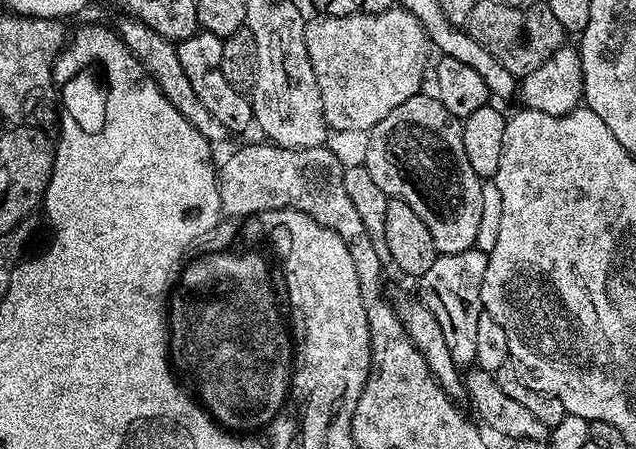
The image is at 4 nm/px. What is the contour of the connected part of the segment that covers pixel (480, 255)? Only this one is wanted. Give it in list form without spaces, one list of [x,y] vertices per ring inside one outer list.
[[[475,249],[449,255],[437,254],[434,265],[430,265],[430,269],[426,269],[426,273],[418,279],[418,298],[426,304],[430,313],[434,313],[438,325],[444,329],[446,349],[450,349],[450,357],[458,365],[472,365],[476,361],[476,336],[473,331],[482,319],[480,294],[487,264],[487,254]]]

